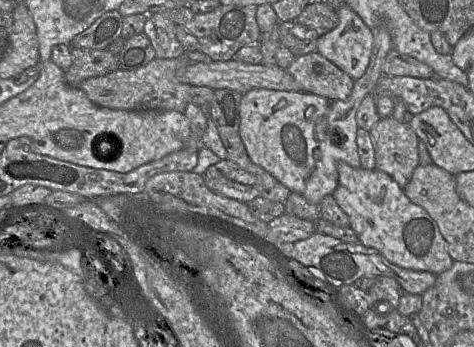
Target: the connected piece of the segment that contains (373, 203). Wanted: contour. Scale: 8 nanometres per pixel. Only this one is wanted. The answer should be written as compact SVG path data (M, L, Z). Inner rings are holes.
M343 161L337 163L337 171L338 185L332 195L349 217L350 227L364 246L377 249L391 263L406 269L440 274L452 267L454 260L436 221L425 209L414 204L390 175L378 169L354 168Z

